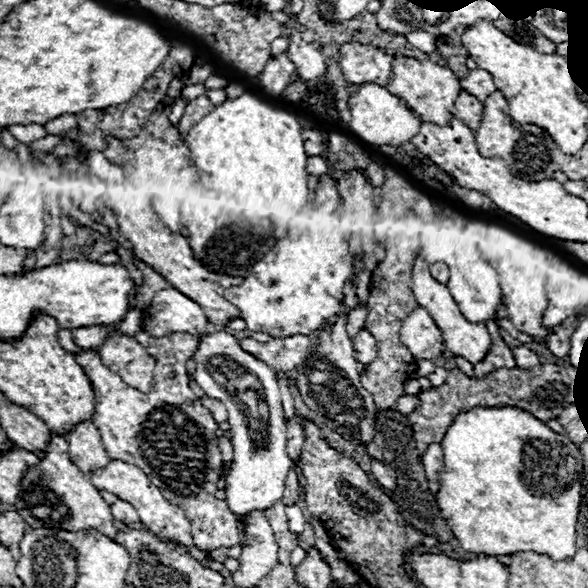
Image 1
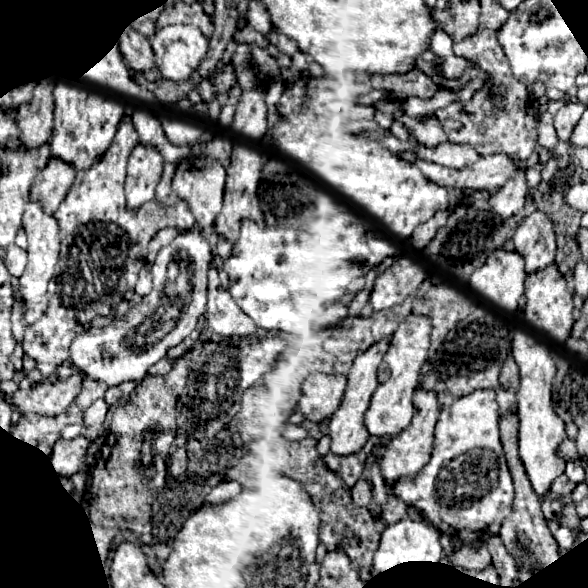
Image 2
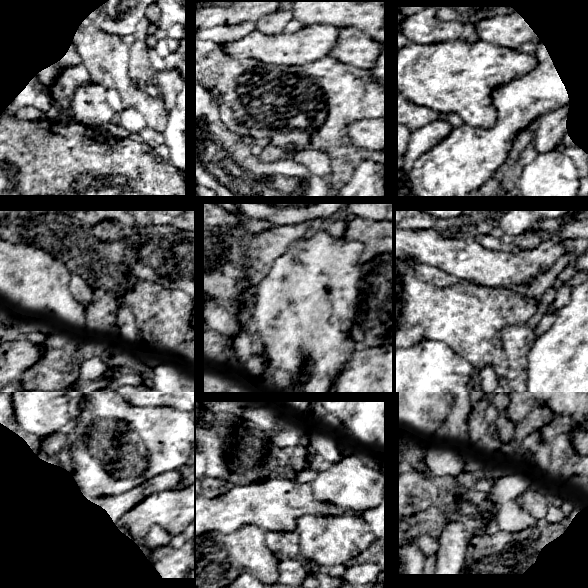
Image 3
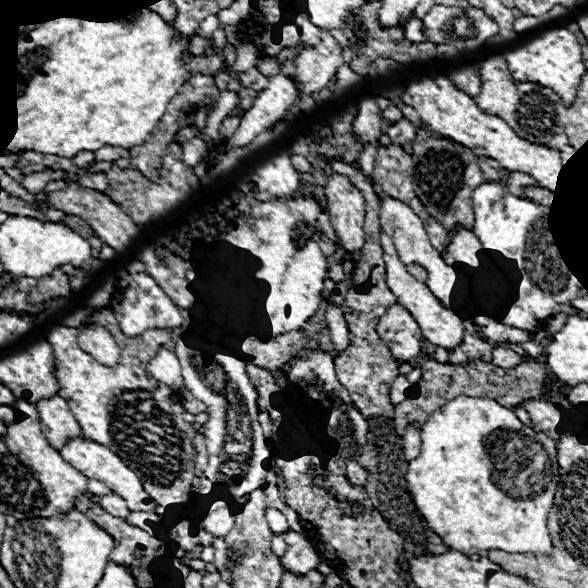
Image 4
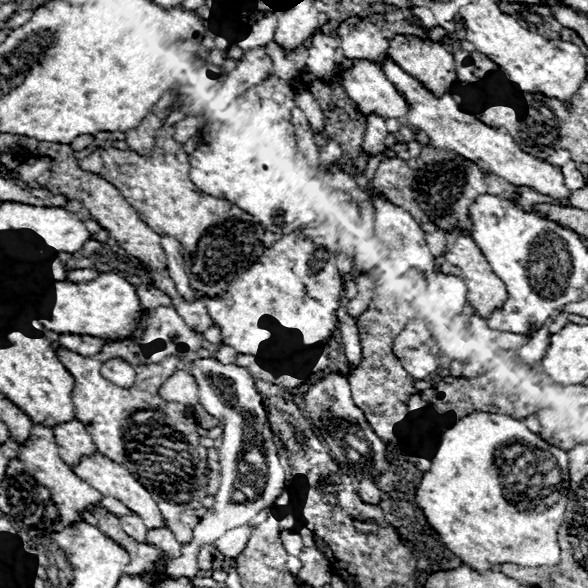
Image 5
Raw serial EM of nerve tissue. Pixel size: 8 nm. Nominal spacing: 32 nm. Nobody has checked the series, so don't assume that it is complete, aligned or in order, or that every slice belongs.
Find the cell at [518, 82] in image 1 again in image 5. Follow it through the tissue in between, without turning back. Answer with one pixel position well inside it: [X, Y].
[534, 63]

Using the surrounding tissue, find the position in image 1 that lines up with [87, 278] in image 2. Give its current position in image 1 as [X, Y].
[180, 460]

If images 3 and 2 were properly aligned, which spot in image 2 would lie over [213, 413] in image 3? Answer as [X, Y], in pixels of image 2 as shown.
[434, 371]

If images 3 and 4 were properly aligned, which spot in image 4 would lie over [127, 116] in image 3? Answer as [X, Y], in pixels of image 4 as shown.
[277, 524]

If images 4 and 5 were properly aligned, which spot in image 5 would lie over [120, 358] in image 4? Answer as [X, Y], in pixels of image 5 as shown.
[139, 382]

